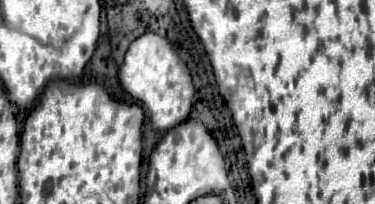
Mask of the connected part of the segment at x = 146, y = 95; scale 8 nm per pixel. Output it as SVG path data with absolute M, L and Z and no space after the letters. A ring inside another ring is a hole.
M146 31L138 39L134 39L126 51L124 63L120 65L118 79L126 93L130 93L134 99L146 105L154 129L168 131L170 127L188 119L192 109L192 97L194 97L192 77L186 63L180 61L180 55L172 49L166 37Z

